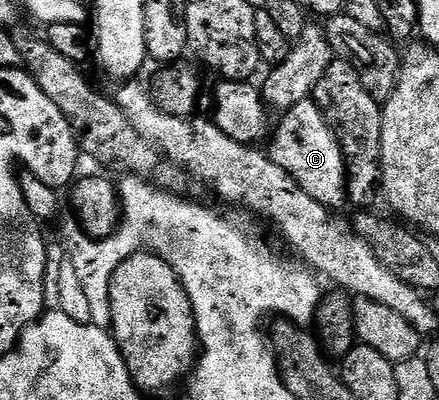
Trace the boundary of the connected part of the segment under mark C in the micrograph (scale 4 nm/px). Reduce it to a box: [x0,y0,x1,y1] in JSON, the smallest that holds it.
[266,98,348,210]

